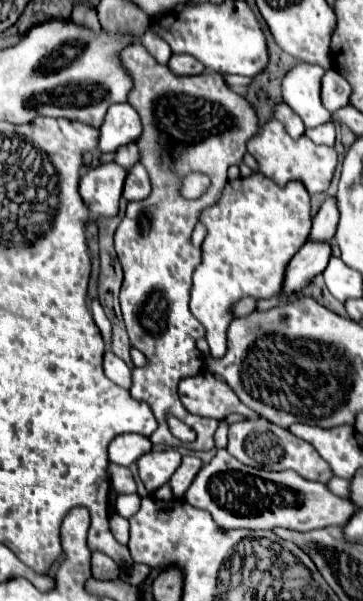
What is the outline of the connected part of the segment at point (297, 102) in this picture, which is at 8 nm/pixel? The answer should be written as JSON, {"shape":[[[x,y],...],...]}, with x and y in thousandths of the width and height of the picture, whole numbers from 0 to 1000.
{"shape":[[[813,106],[774,136],[780,166],[829,193],[846,213],[868,213],[912,200],[912,186],[895,183],[879,163],[890,113],[862,106]]]}

